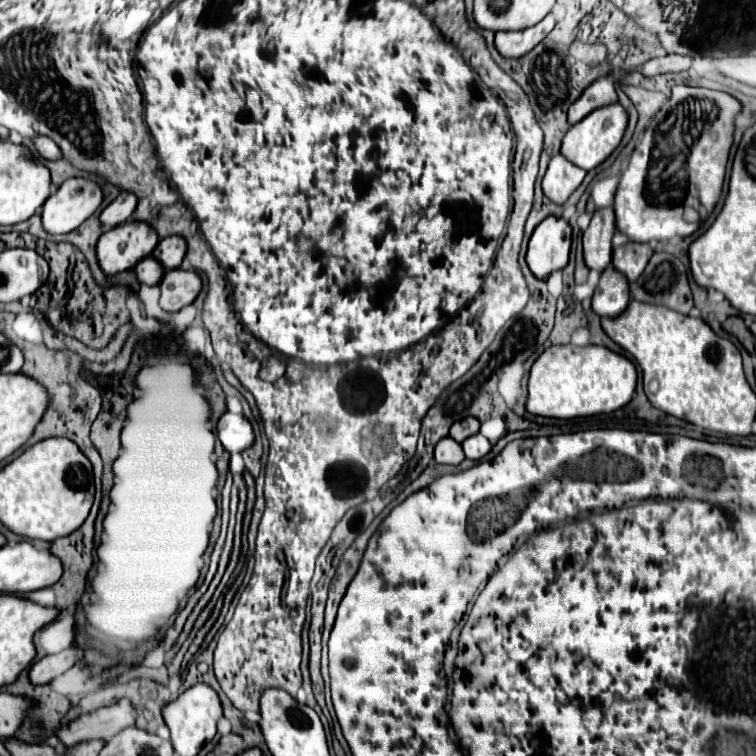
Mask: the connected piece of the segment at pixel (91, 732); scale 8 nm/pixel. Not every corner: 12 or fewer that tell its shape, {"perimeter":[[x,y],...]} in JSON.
{"perimeter":[[121,699],[69,723],[57,737],[65,747],[109,741],[135,715]]}

